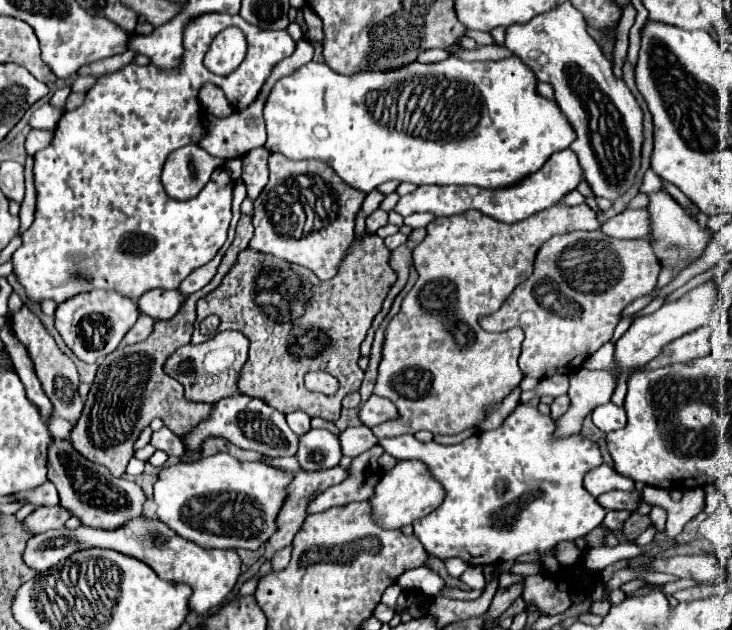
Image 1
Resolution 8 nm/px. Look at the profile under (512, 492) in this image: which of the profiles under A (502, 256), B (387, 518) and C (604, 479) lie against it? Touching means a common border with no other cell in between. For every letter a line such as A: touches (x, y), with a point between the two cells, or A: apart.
A: touches (396, 435)
B: touches (434, 478)
C: touches (583, 480)

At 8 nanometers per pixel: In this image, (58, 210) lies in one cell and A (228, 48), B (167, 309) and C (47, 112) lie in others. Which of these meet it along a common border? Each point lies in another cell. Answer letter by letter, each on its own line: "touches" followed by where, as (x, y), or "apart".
A: touches (210, 45)
B: touches (156, 288)
C: touches (59, 120)

